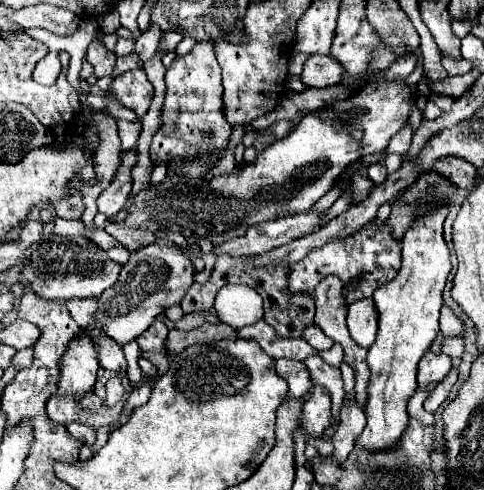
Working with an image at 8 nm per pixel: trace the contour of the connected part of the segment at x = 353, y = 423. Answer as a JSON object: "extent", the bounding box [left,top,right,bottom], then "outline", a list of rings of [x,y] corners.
{"extent":[331,399,365,463],"outline":[[[345,399],[339,413],[339,427],[331,437],[333,457],[339,463],[343,463],[349,457],[355,445],[355,439],[361,435],[363,427],[365,427],[363,407],[357,403],[357,399]]]}

